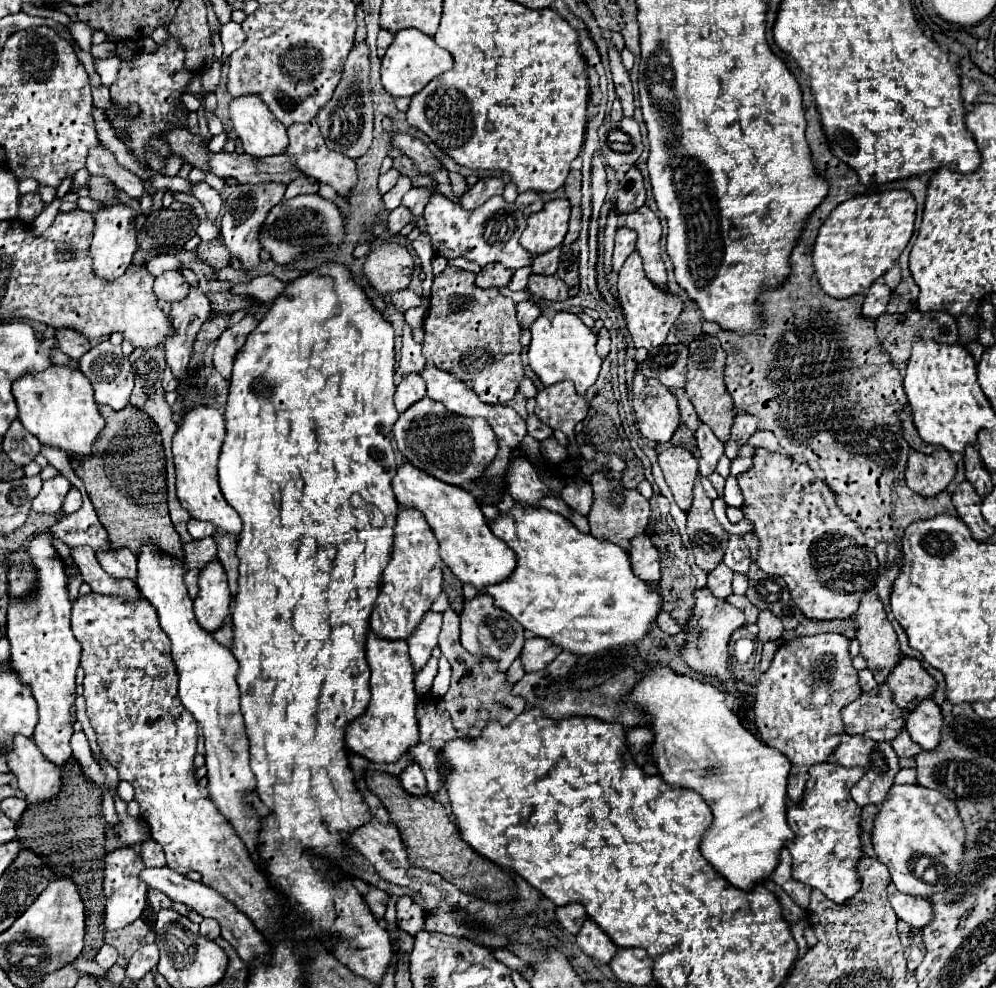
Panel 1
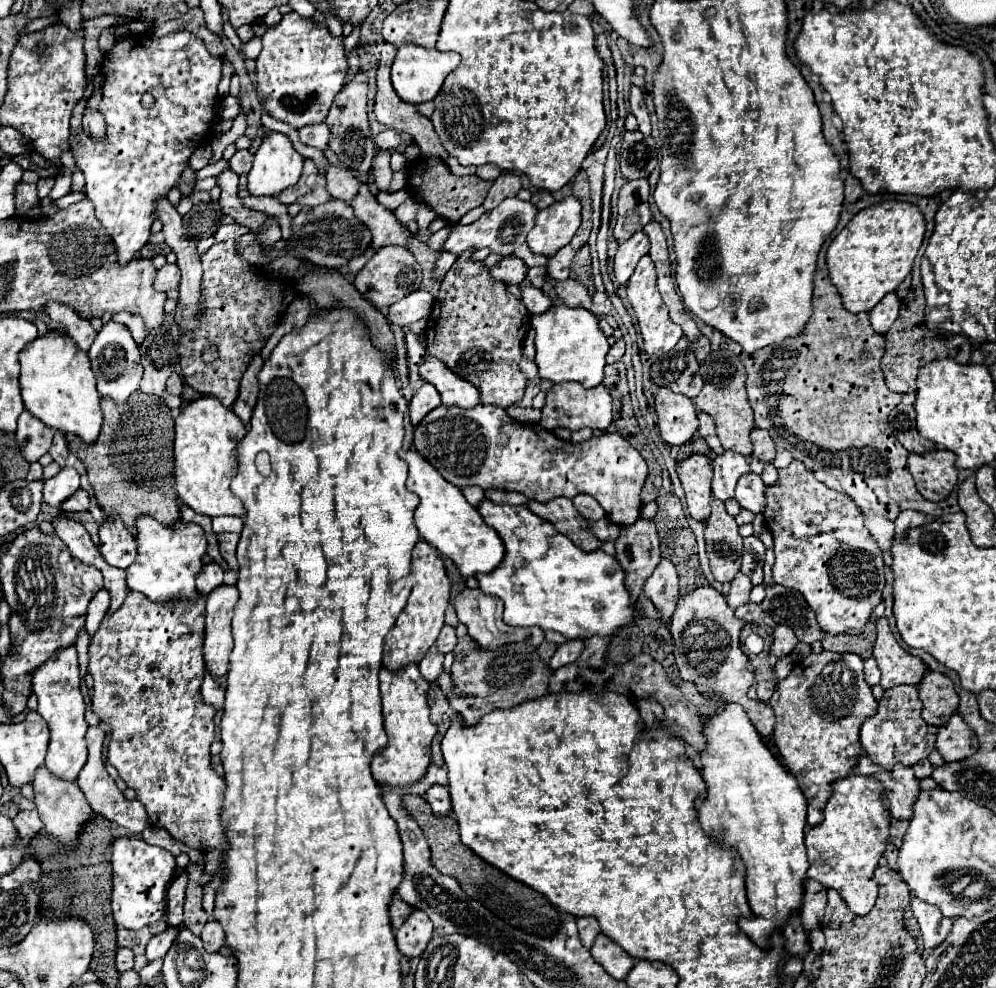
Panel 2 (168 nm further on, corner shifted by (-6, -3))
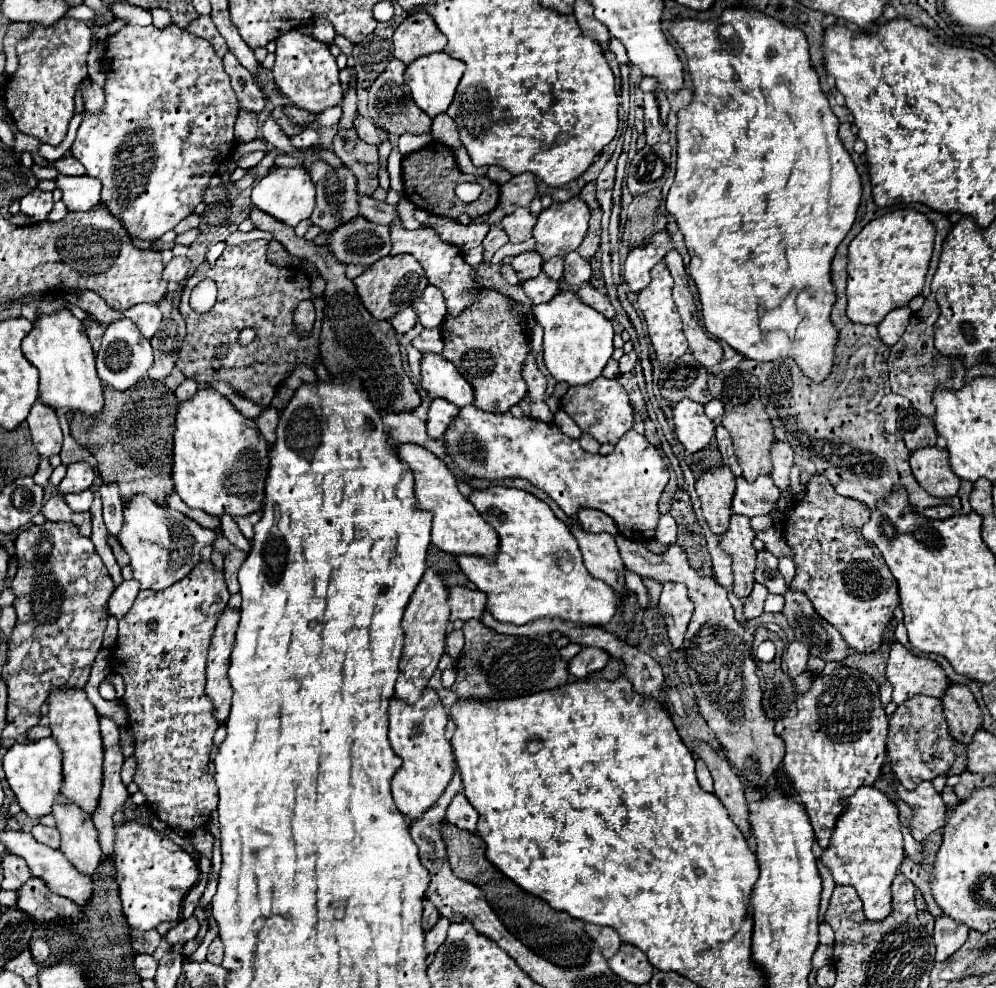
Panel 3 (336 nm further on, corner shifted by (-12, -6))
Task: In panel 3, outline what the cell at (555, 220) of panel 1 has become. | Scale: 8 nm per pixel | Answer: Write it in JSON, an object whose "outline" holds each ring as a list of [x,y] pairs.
{"outline":[[[571,198],[567,202],[553,202],[545,208],[533,228],[533,238],[537,242],[535,250],[543,260],[555,256],[565,256],[583,242],[589,222],[589,208],[581,198]]]}

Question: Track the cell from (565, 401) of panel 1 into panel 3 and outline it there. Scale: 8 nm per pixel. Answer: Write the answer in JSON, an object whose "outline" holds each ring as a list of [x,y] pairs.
{"outline":[[[603,376],[587,386],[571,386],[561,398],[561,408],[573,418],[581,432],[593,434],[601,444],[615,444],[627,430],[633,428],[633,408],[629,404],[627,392],[621,388],[621,384],[617,384],[617,380],[609,380]]]}

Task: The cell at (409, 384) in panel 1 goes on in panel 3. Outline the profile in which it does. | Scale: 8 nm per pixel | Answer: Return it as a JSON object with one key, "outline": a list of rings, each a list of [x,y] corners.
{"outline":[[[433,398],[427,410],[427,434],[435,440],[441,440],[449,422],[459,414],[459,408],[443,398]]]}

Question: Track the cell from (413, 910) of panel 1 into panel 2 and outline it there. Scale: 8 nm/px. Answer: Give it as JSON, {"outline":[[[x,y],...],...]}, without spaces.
{"outline":[[[415,909],[405,921],[405,925],[401,925],[401,929],[397,931],[397,943],[401,953],[409,959],[419,957],[425,951],[431,935],[433,935],[431,919],[425,913],[421,913],[421,909]]]}

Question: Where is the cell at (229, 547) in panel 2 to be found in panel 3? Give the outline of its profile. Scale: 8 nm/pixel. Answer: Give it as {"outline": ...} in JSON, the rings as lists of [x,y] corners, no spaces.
{"outline":[[[227,514],[221,518],[221,532],[227,536],[227,540],[229,540],[237,550],[249,552],[249,548],[251,548],[249,540],[239,532],[239,528],[237,528],[235,520],[233,520],[231,516],[227,516]]]}

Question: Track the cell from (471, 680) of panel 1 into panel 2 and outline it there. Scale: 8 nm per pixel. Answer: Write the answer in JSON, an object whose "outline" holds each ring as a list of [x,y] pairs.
{"outline":[[[463,623],[457,625],[457,647],[453,649],[455,663],[451,667],[453,691],[447,695],[449,705],[457,711],[467,725],[475,725],[485,713],[501,707],[515,707],[523,701],[537,699],[547,693],[551,669],[541,661],[537,647],[529,643],[513,643],[495,651],[483,651],[467,633]]]}

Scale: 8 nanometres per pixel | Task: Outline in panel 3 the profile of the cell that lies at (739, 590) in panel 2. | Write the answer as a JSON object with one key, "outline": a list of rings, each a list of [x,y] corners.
{"outline":[[[755,584],[751,594],[747,596],[747,600],[743,604],[743,616],[745,618],[757,618],[763,612],[765,598],[767,598],[767,588],[761,584]]]}

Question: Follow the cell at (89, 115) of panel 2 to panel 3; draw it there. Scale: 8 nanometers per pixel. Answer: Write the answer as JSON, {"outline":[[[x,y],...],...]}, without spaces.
{"outline":[[[91,84],[83,90],[83,102],[85,102],[85,112],[99,114],[99,108],[105,104],[105,94],[97,84]]]}

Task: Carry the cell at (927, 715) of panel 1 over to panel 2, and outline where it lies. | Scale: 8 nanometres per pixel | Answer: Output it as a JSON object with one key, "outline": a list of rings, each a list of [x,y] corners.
{"outline":[[[955,713],[947,725],[939,727],[935,745],[947,763],[961,761],[963,757],[969,757],[979,749],[977,737],[975,737],[975,749],[973,749],[973,737],[975,737],[973,729],[961,719],[961,715]]]}

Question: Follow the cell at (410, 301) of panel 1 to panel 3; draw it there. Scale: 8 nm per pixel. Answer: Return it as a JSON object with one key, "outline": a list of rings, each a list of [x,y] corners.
{"outline":[[[405,306],[403,310],[399,310],[399,312],[395,314],[395,318],[391,320],[391,326],[395,328],[397,334],[405,334],[405,332],[411,330],[417,322],[419,322],[419,318],[417,318],[415,310],[413,310],[411,306]]]}

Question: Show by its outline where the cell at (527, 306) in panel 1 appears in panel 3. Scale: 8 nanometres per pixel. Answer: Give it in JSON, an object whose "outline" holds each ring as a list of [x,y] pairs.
{"outline":[[[541,272],[539,276],[523,282],[523,290],[525,290],[525,294],[533,300],[533,304],[549,302],[549,300],[553,300],[553,296],[559,292],[557,282],[555,282],[555,280],[549,280],[543,272]]]}

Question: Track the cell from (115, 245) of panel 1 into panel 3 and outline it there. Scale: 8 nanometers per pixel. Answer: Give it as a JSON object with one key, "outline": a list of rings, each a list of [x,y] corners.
{"outline":[[[171,24],[165,30],[157,30],[153,26],[123,26],[115,36],[109,38],[107,42],[107,56],[103,60],[103,68],[105,68],[105,106],[101,110],[101,114],[87,114],[83,116],[83,122],[77,130],[77,138],[71,146],[71,154],[85,166],[87,176],[93,176],[97,180],[101,180],[103,190],[101,190],[101,202],[103,206],[115,216],[119,218],[119,222],[123,224],[123,228],[129,232],[131,238],[139,238],[139,240],[157,240],[161,238],[167,230],[173,230],[177,226],[177,222],[181,222],[187,214],[191,214],[195,210],[195,206],[201,202],[201,196],[205,192],[205,188],[209,186],[209,178],[217,172],[217,166],[221,160],[225,160],[227,156],[231,156],[233,146],[235,146],[235,136],[233,136],[233,124],[239,112],[239,104],[235,98],[235,92],[229,84],[229,76],[223,70],[223,62],[221,58],[215,54],[215,50],[211,48],[211,44],[199,36],[193,36],[181,28],[177,28],[175,24]]]}

